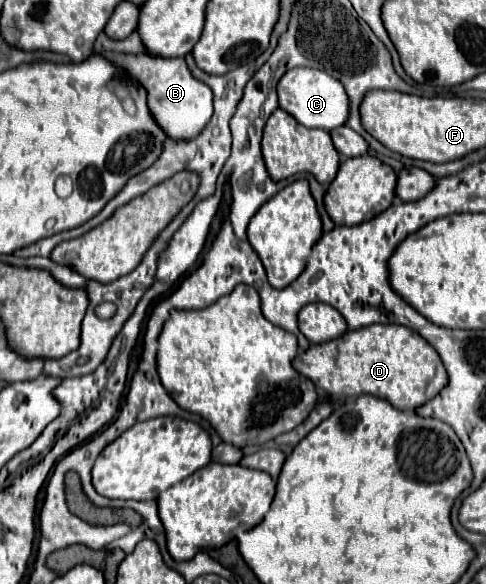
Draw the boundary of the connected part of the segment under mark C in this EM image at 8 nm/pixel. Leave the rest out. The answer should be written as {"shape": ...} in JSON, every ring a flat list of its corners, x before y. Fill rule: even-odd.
{"shape":[[293,68,285,72,285,76,279,80,277,92,279,92,279,106,287,110,305,128,321,128,331,132,339,126,345,126,349,120,349,96,345,86,323,70]]}

